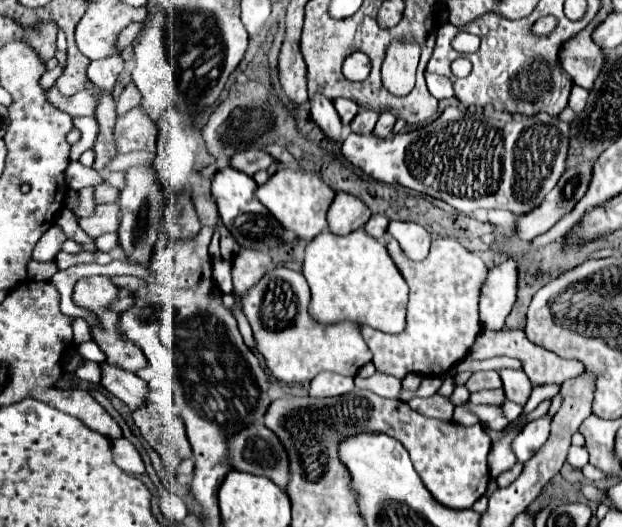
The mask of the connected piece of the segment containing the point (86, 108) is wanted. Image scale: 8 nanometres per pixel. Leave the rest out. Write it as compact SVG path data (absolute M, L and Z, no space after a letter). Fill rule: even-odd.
M53 86L51 92L49 92L49 100L55 102L57 106L61 106L61 110L65 110L65 112L71 114L71 116L93 116L93 108L95 108L93 102L95 102L95 98L89 96L85 90L83 90L83 92L77 92L77 94L71 96L71 100L69 100L69 98L63 98L63 96L57 92L57 88Z

